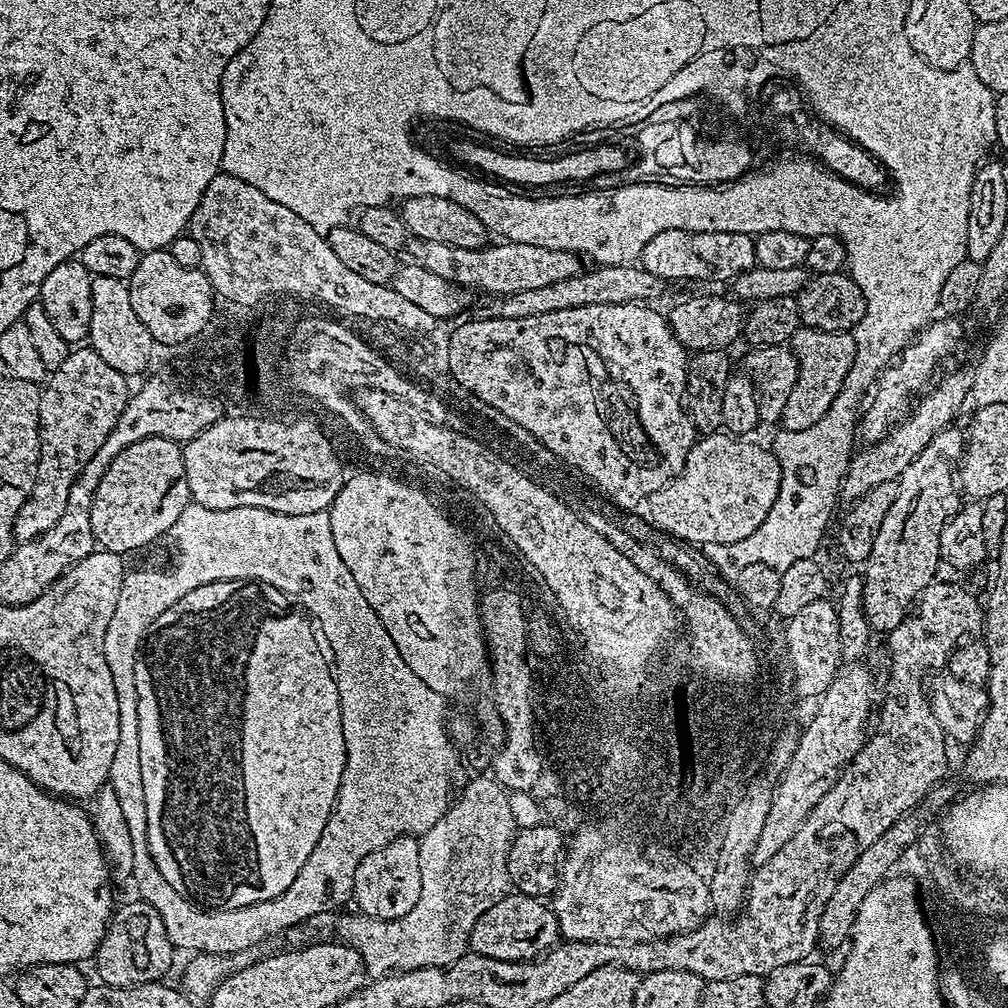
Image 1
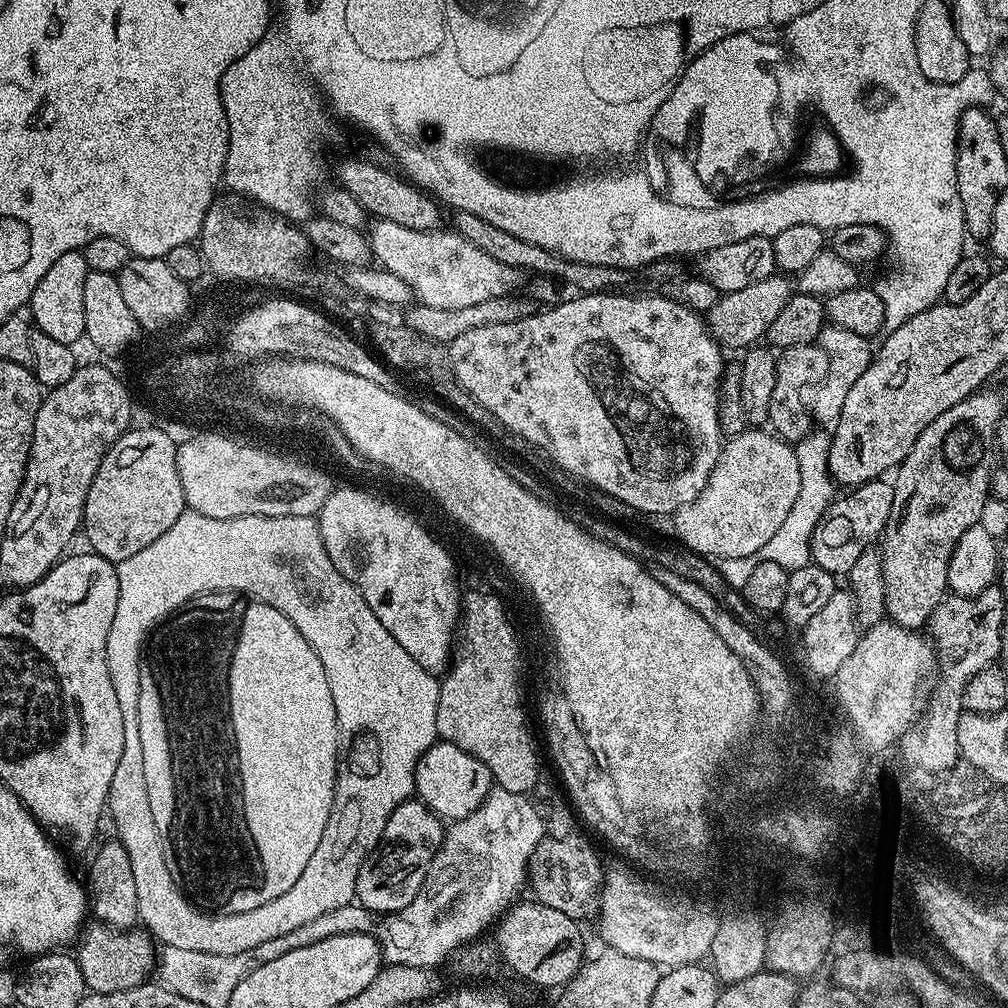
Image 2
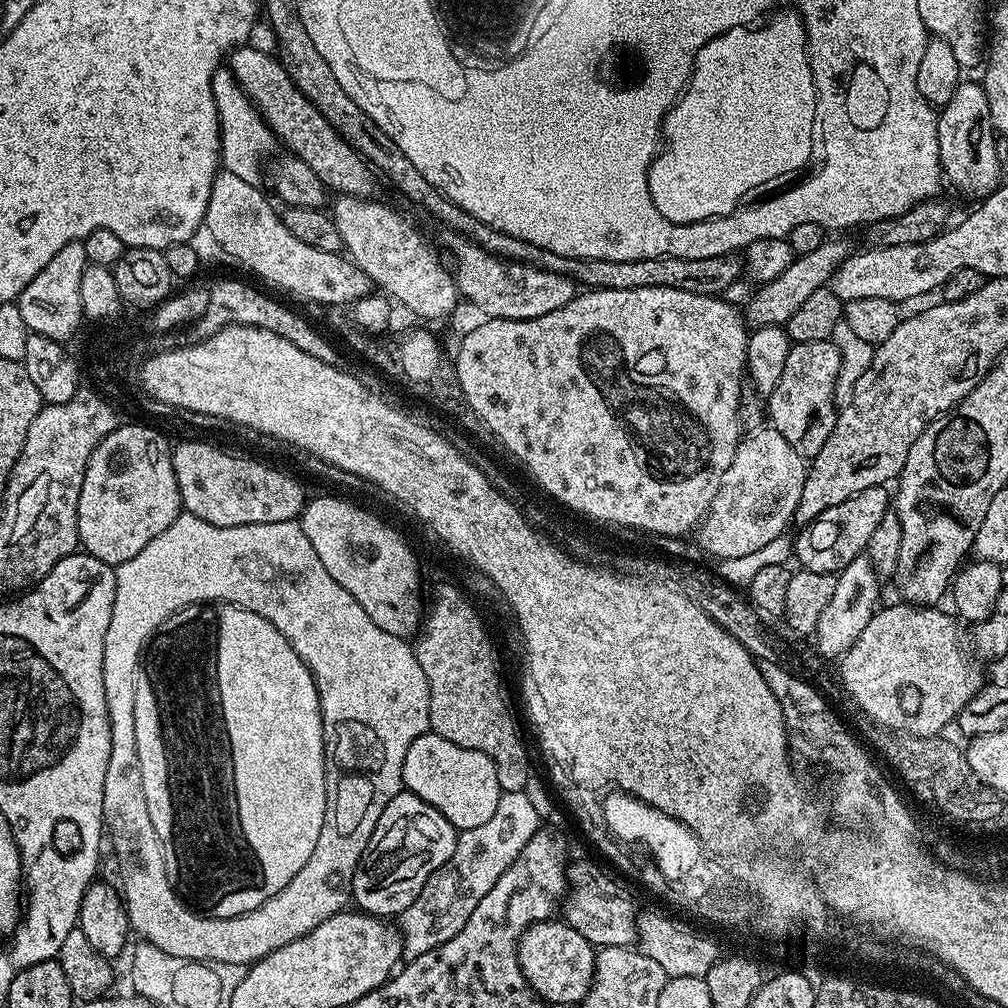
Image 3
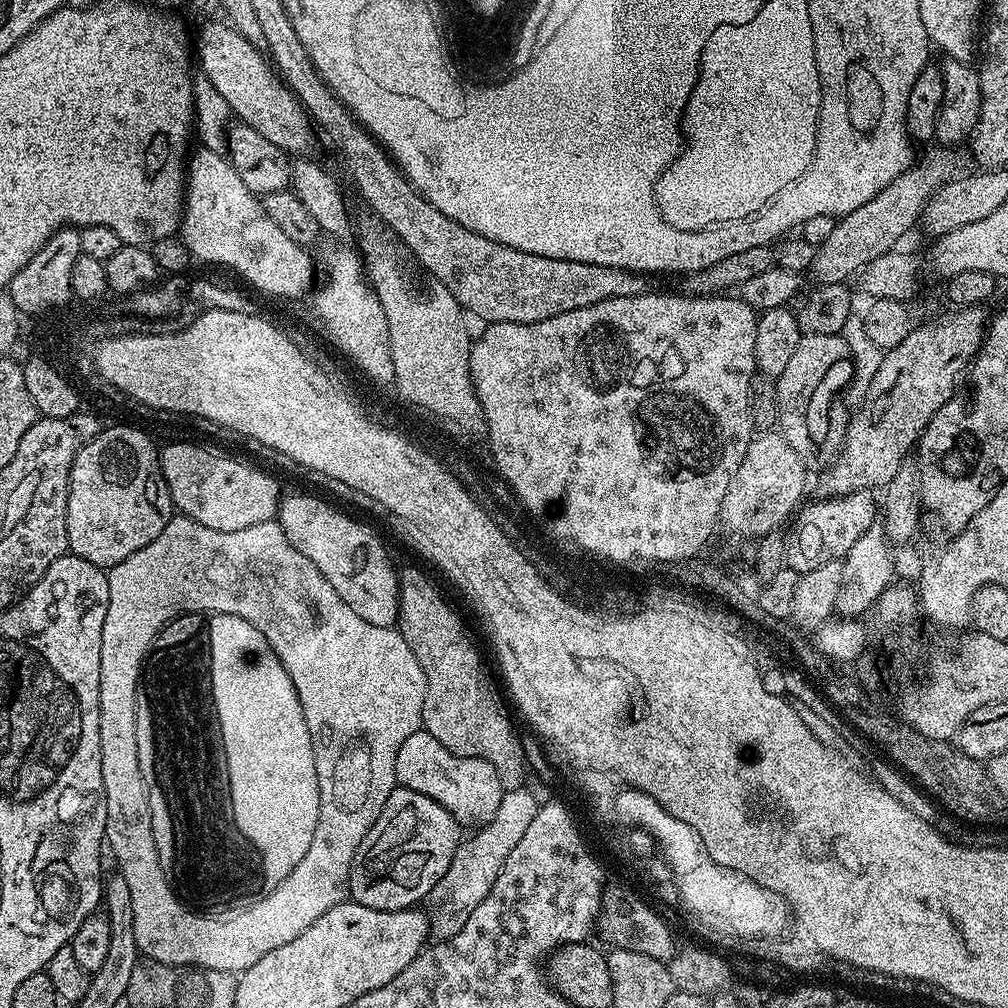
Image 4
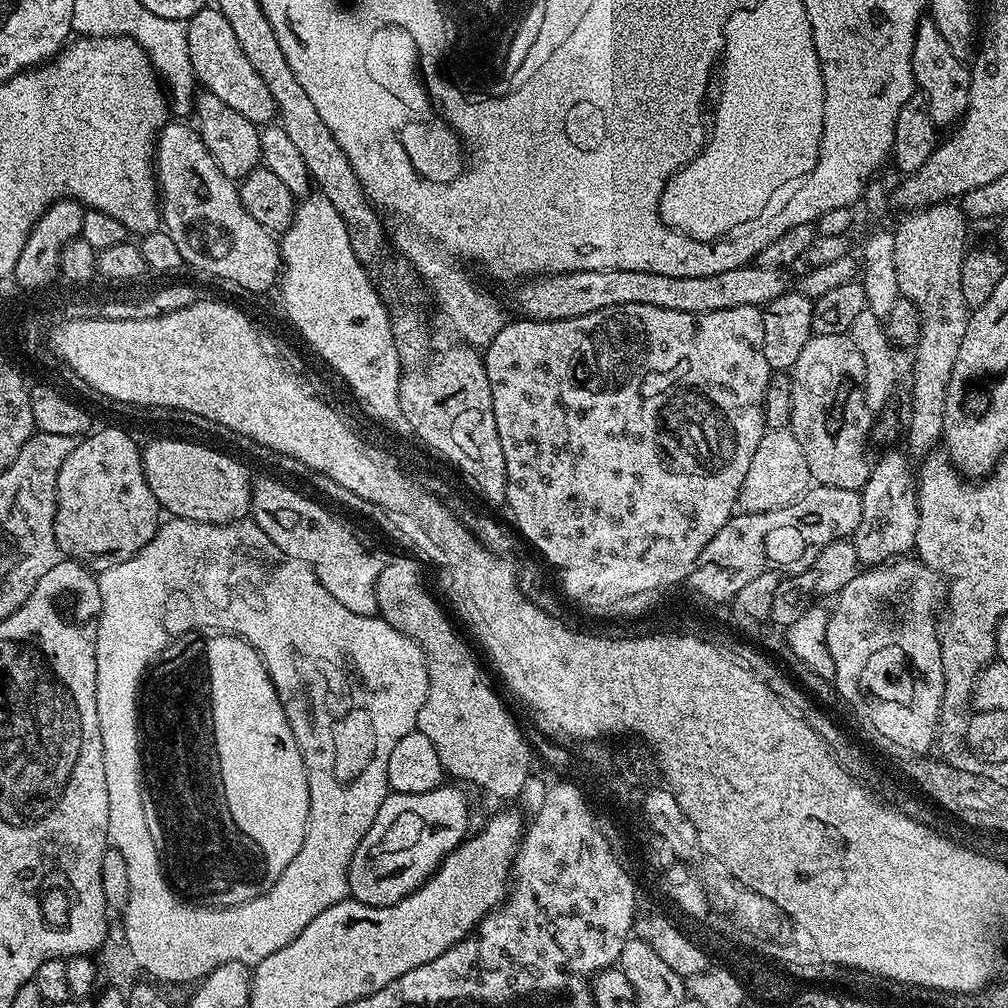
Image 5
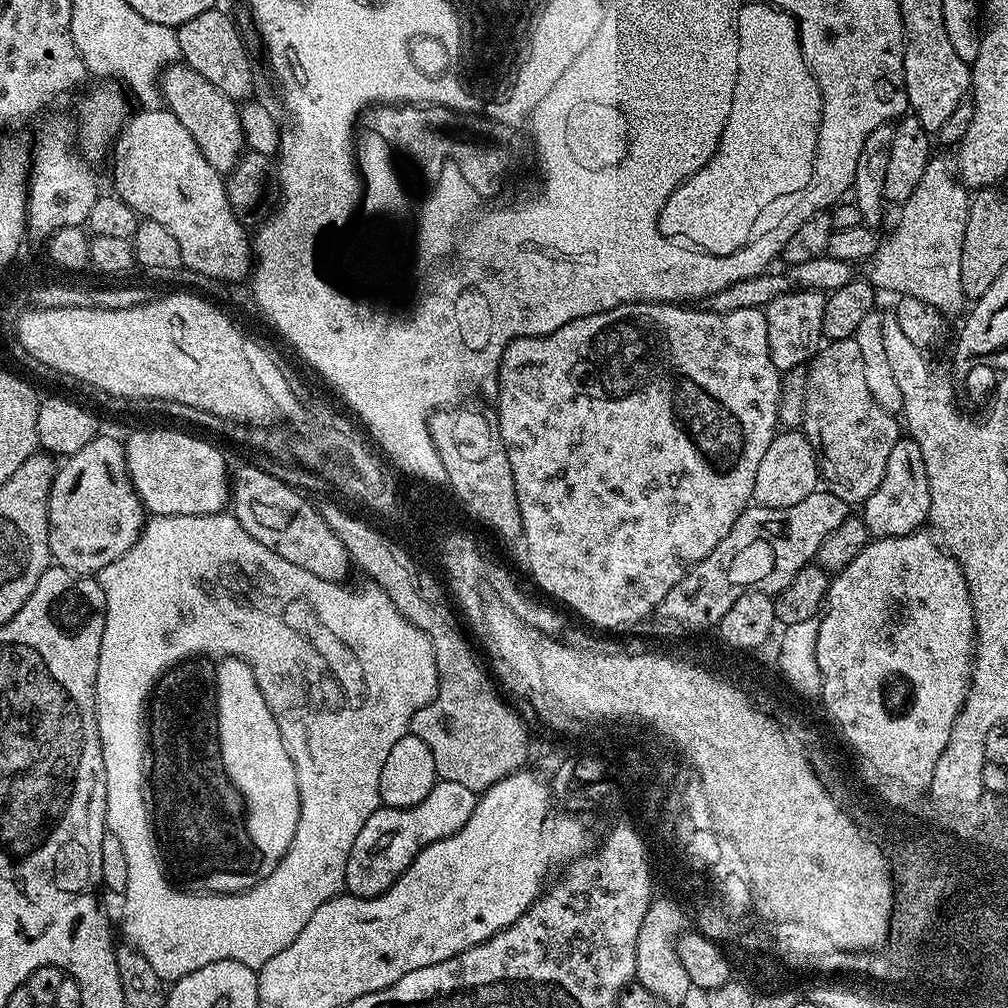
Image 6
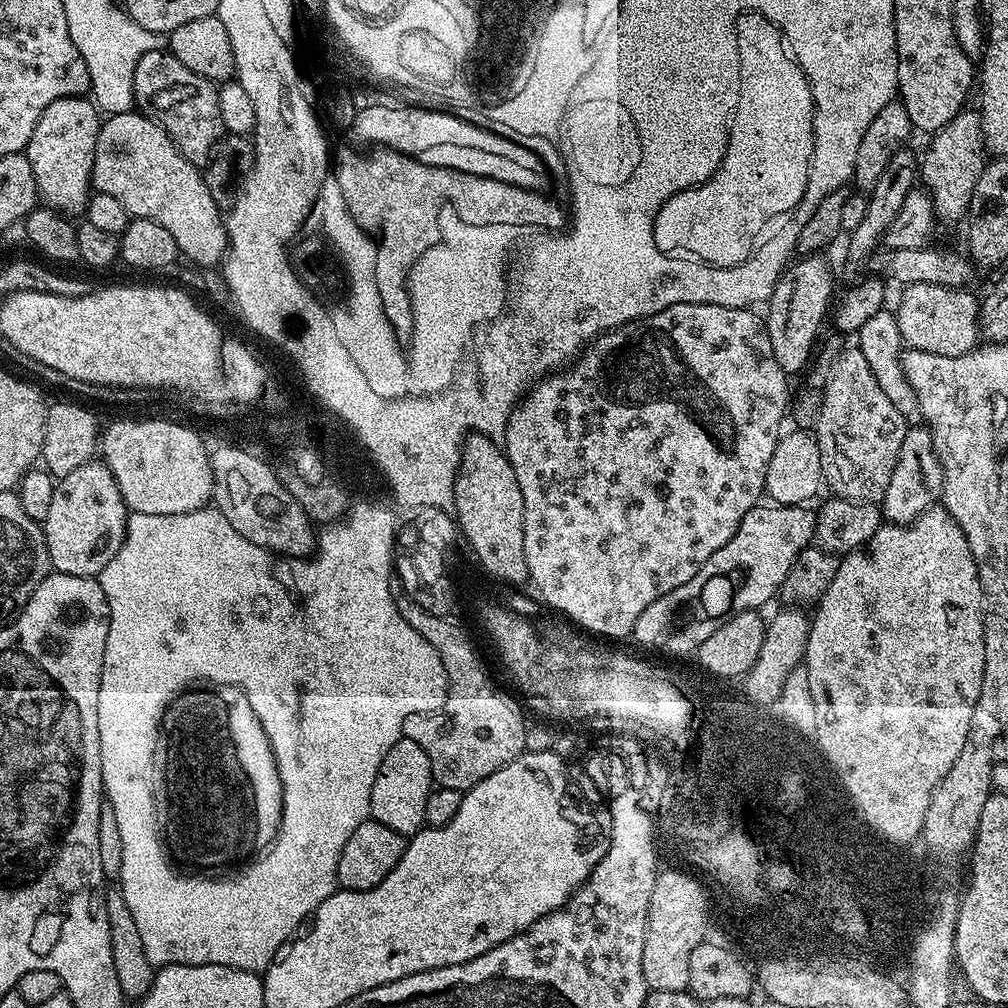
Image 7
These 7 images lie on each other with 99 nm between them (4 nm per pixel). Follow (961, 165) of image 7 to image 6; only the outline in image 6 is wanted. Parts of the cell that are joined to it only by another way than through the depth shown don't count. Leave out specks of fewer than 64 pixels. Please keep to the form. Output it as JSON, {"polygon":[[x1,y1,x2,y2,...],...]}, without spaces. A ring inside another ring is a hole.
{"polygon":[[940,154,933,155,922,173,922,182,914,186,914,194,910,194,910,198,899,205,900,217,896,220,896,229,888,238,881,239,878,250,870,259,863,261,861,277,877,290,885,288,888,292,918,298,934,306,934,310,938,310,945,318,959,317,966,308,966,297,962,290,962,238,966,238,969,203,969,189,958,179,953,161,943,160]]}

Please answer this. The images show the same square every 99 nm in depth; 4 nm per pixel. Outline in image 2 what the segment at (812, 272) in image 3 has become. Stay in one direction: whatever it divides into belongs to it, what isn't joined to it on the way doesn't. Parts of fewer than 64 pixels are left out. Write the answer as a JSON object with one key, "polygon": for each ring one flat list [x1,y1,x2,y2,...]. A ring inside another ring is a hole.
{"polygon":[[773,274,765,280,750,282,750,286,744,287,743,290,723,293,718,303,706,313,708,330,716,343,725,349,747,350,759,345,768,335,770,322,778,318,778,310,782,310,782,306,790,302,793,294,793,281,784,274]]}

